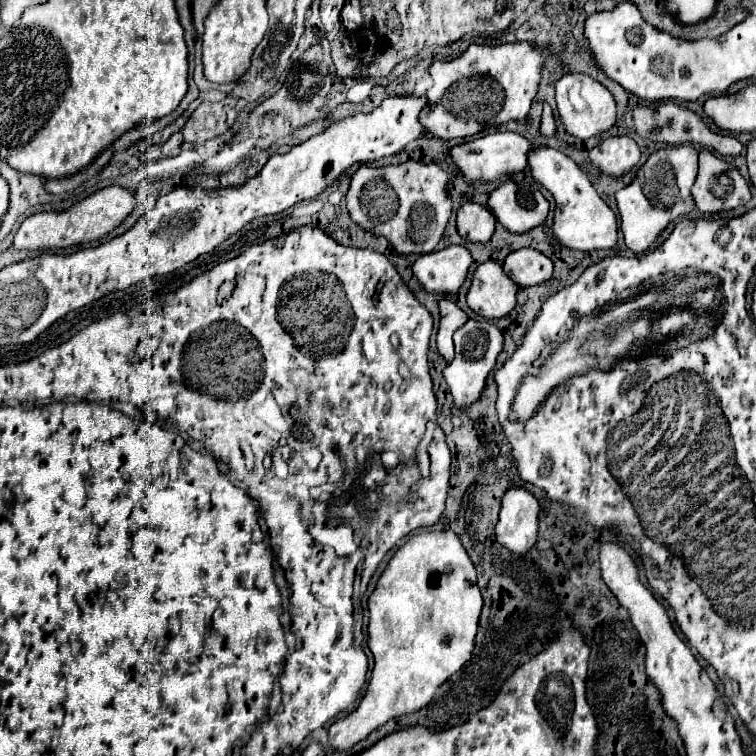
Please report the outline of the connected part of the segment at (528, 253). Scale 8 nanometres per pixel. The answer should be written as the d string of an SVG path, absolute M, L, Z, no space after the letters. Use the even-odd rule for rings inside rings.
M521 248L505 258L503 270L519 288L529 288L551 278L553 262L537 250Z

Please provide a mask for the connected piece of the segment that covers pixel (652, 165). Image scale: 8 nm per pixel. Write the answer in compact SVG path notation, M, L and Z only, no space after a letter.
M677 146L651 154L641 166L637 178L615 194L623 240L629 250L643 254L657 240L657 236L677 218L693 212L691 186L697 176L697 150L693 146Z

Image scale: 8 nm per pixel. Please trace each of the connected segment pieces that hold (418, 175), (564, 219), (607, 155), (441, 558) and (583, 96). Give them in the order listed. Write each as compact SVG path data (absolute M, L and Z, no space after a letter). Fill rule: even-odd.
M413 160L399 166L361 166L349 184L347 210L365 232L385 236L397 254L429 254L439 244L451 216L447 180L447 172L439 166Z
M535 148L527 154L527 168L533 180L547 188L555 200L553 236L561 248L593 252L617 246L617 220L613 210L599 198L587 174L571 158L553 148Z
M611 136L593 148L589 152L589 158L599 168L599 172L613 178L621 178L639 162L641 152L631 138Z
M455 532L417 534L401 546L369 596L369 650L375 658L371 682L357 710L331 724L333 750L349 752L391 718L425 708L437 688L471 658L481 608L475 566Z
M567 74L557 82L557 108L559 120L565 128L565 134L575 136L579 140L589 140L597 134L607 132L615 124L615 102L611 92L601 86L597 80L587 74Z

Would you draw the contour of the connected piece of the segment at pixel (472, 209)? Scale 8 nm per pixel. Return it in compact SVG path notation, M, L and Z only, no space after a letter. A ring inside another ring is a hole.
M469 202L457 210L457 232L469 242L489 242L489 238L495 232L495 224L495 216L481 204Z

